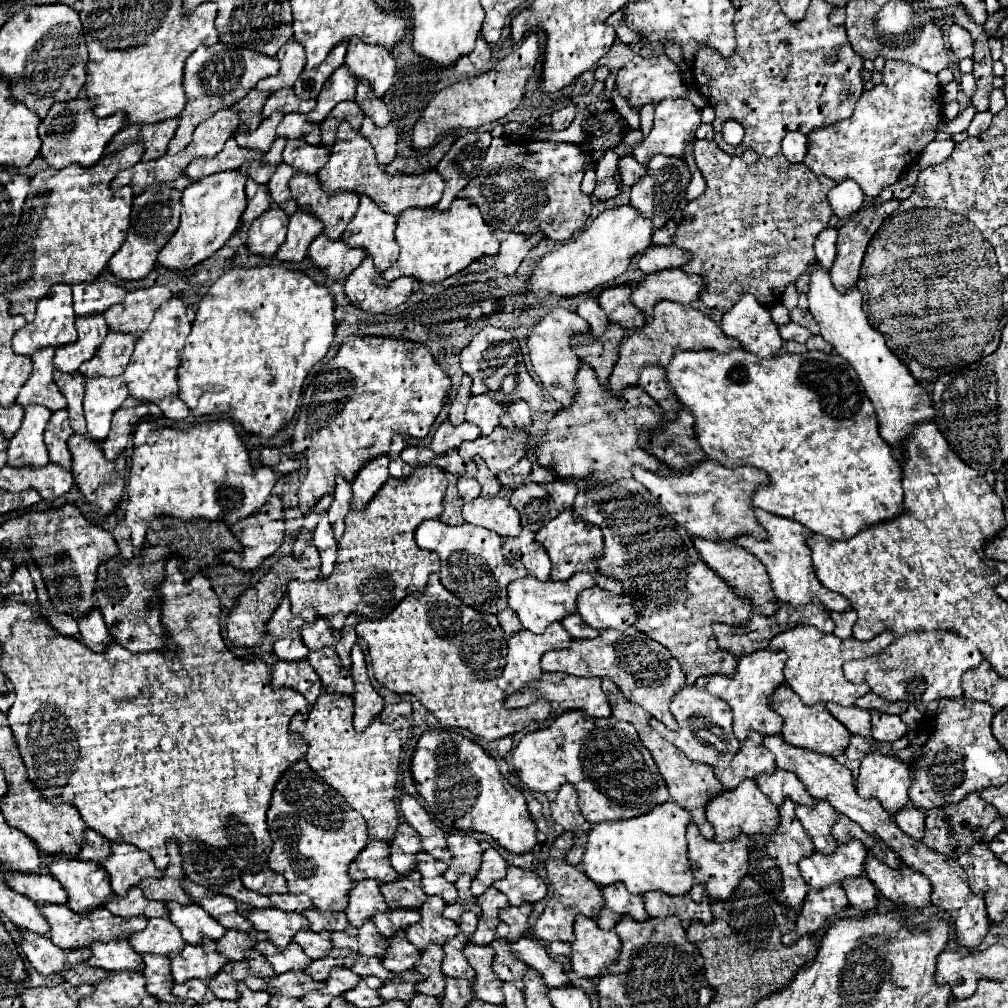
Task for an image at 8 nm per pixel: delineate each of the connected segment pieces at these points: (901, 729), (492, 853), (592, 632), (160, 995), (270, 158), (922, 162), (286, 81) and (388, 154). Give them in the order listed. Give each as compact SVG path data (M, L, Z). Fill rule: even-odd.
M871 712L871 738L895 742L905 732L907 732L907 726L899 716L889 716L885 712Z
M487 848L483 852L481 868L471 882L471 894L473 896L483 894L495 880L505 876L505 870L507 870L507 862L501 858L501 854L495 848Z
M575 612L575 616L565 616L565 620L561 620L561 626L563 626L575 640L599 636L599 632L597 632L595 628L589 628L589 626L581 620L581 616L579 616L577 612Z
M143 956L145 960L145 968L141 970L141 974L145 974L145 990L151 996L157 996L157 1000L161 1002L175 1002L177 998L173 998L171 994L171 986L173 986L173 978L171 978L171 970L169 970L169 958L167 956Z
M279 136L273 142L273 146L271 146L269 152L265 152L259 160L249 162L249 168L245 168L247 176L253 178L253 180L257 180L259 184L267 184L269 182L269 176L273 174L273 168L277 168L277 164L281 162L281 152L285 148L285 142L287 140L283 136Z
M933 140L933 142L929 142L929 146L925 146L925 150L921 152L921 156L917 158L917 164L921 168L939 164L939 162L943 162L953 152L953 146L955 146L953 140L941 140L941 142Z
M289 40L279 48L277 60L281 62L279 72L275 76L267 76L265 80L259 80L257 84L259 90L275 92L281 88L291 88L305 68L305 50L301 48L301 44L297 44L297 40Z
M365 116L363 126L361 126L361 134L373 144L379 164L387 166L395 158L399 130L393 124L387 124L385 128L377 128L373 124L373 120L369 120L369 116Z

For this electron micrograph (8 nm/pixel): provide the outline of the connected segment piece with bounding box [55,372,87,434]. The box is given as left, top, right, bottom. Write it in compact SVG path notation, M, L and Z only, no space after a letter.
M59 372L55 376L55 384L59 386L61 394L67 398L67 410L69 410L69 420L71 420L71 428L75 430L75 434L85 434L85 416L83 416L83 408L81 408L81 400L83 400L83 390L85 390L85 378L81 378L79 372L71 372L71 374L63 374Z

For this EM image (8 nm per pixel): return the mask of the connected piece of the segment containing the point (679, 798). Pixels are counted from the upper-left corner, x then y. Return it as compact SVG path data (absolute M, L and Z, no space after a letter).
M651 726L649 728L643 728L639 730L639 736L641 736L641 742L647 746L647 750L651 752L667 788L669 788L669 796L673 798L673 802L677 802L681 808L685 808L691 816L693 816L693 822L699 826L701 834L705 838L713 838L713 828L711 824L707 822L705 818L705 804L723 790L721 782L715 778L713 774L713 768L709 764L701 764L701 762L693 762L689 760L679 748L675 748L673 744L669 744L665 738L661 738Z

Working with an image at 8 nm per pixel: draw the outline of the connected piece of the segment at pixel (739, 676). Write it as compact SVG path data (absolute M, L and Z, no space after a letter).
M769 648L761 652L751 652L751 656L739 656L737 670L733 676L707 676L707 692L711 692L717 698L723 698L731 710L733 710L733 734L739 740L747 738L747 732L753 728L757 732L765 734L779 734L783 726L783 718L773 712L769 704L771 692L783 682L783 664L787 656L785 652L773 652Z

